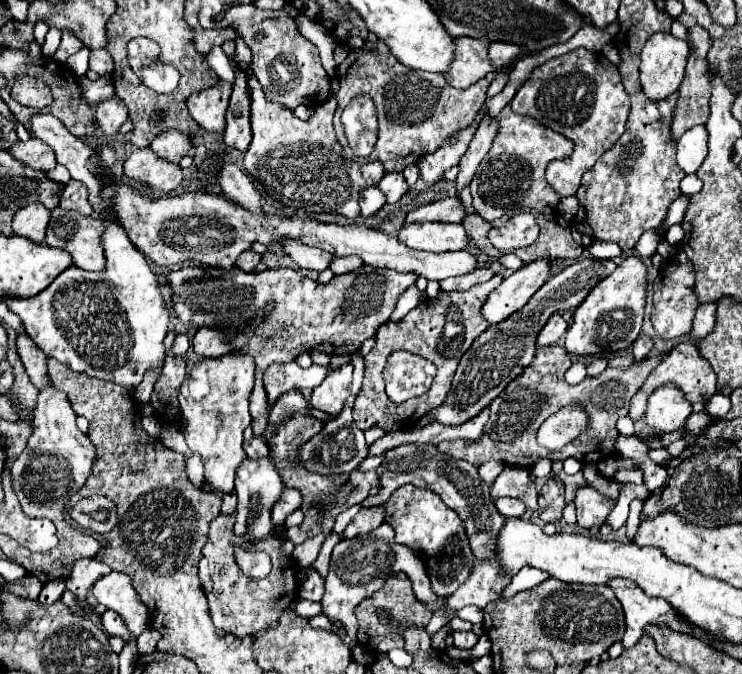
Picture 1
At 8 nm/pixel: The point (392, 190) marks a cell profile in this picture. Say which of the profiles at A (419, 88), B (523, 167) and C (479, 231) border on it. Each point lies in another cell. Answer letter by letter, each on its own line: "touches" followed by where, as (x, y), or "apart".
A: touches (393, 171)
B: apart
C: apart

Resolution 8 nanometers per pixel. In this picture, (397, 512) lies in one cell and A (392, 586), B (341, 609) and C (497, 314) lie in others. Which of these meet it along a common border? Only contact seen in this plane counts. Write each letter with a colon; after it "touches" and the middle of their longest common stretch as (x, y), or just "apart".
A: apart
B: touches (395, 539)
C: apart

